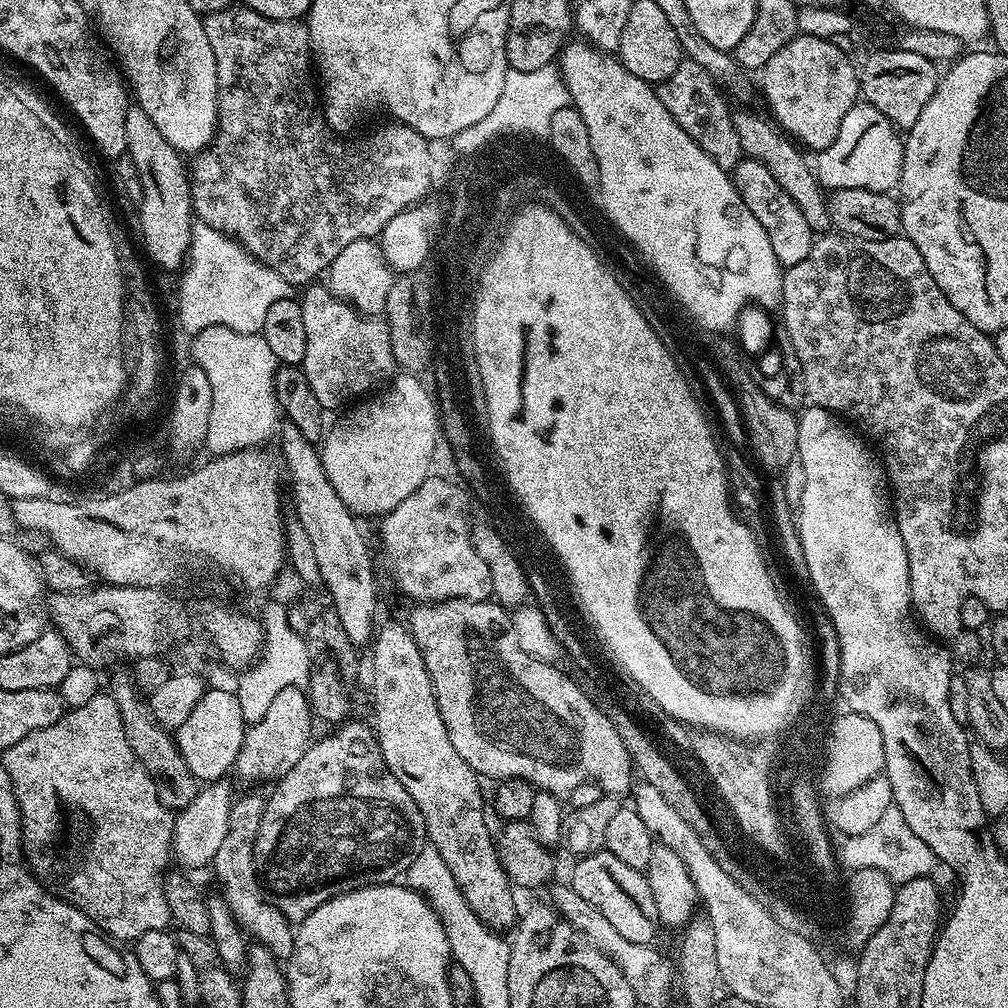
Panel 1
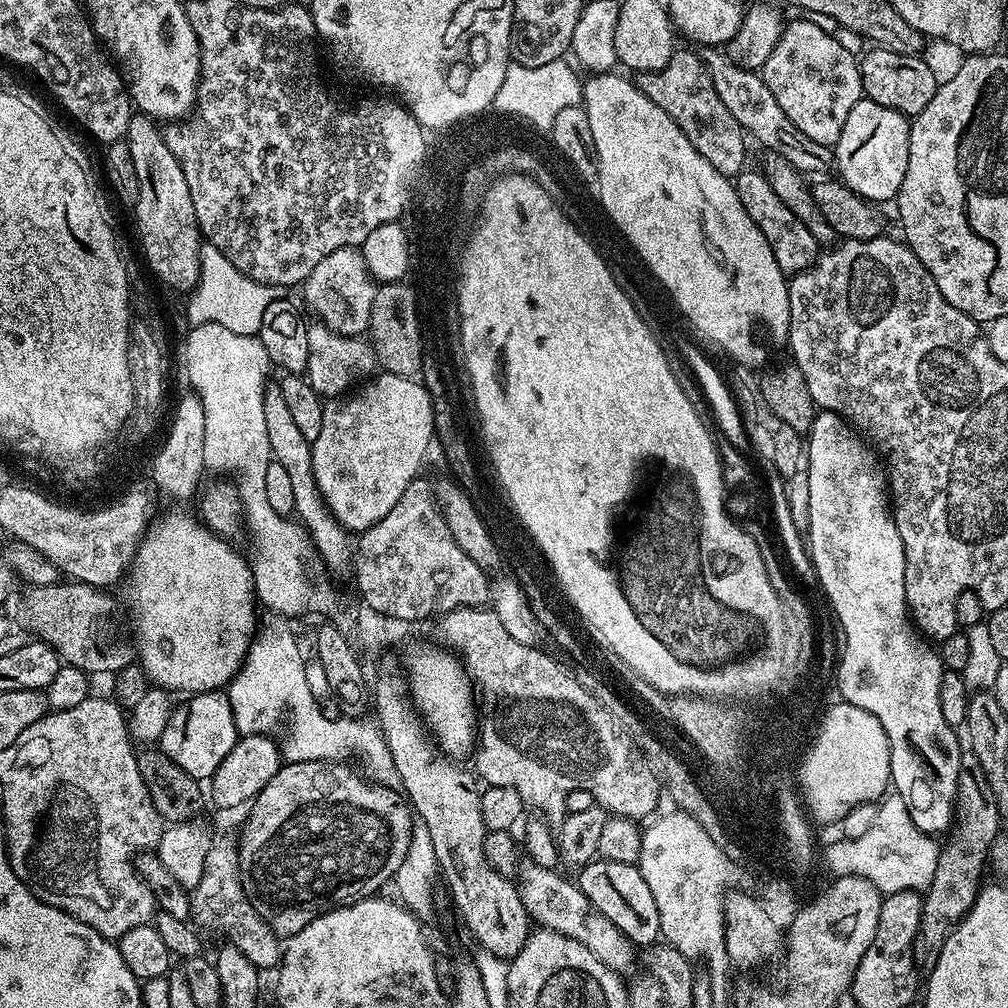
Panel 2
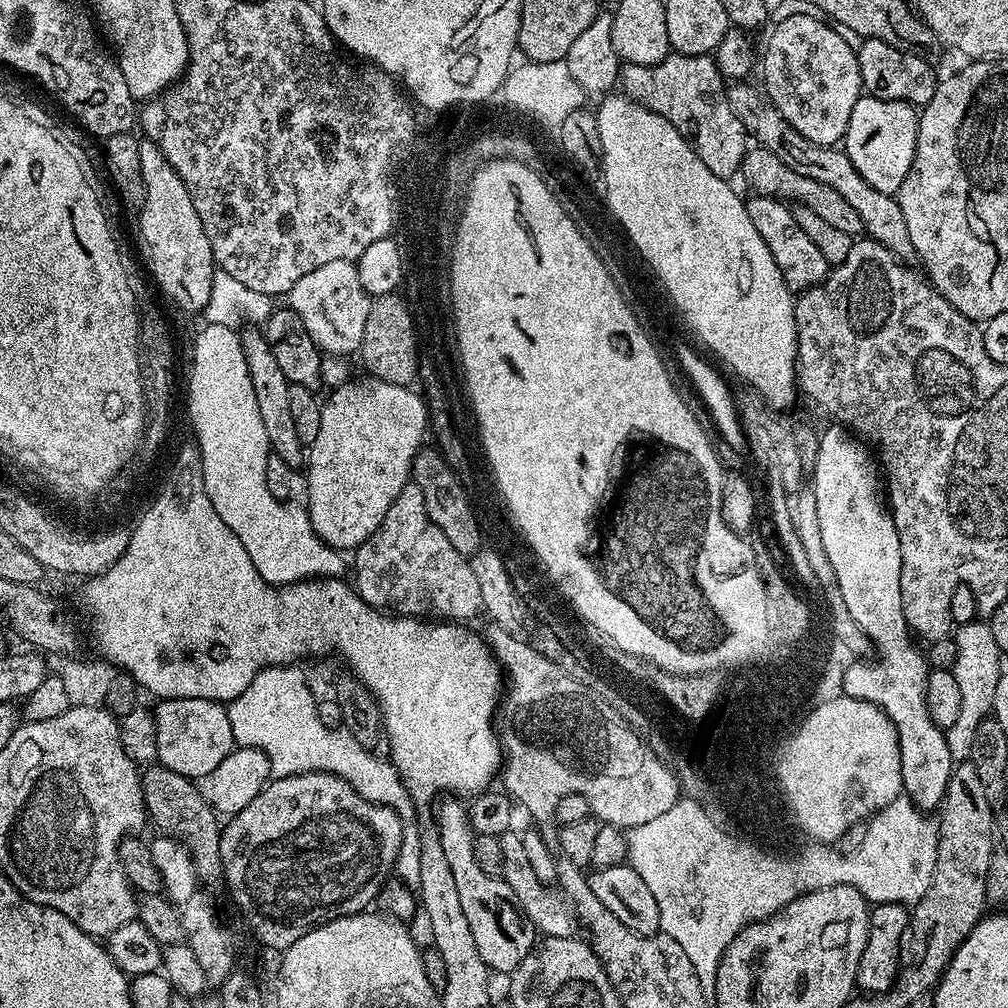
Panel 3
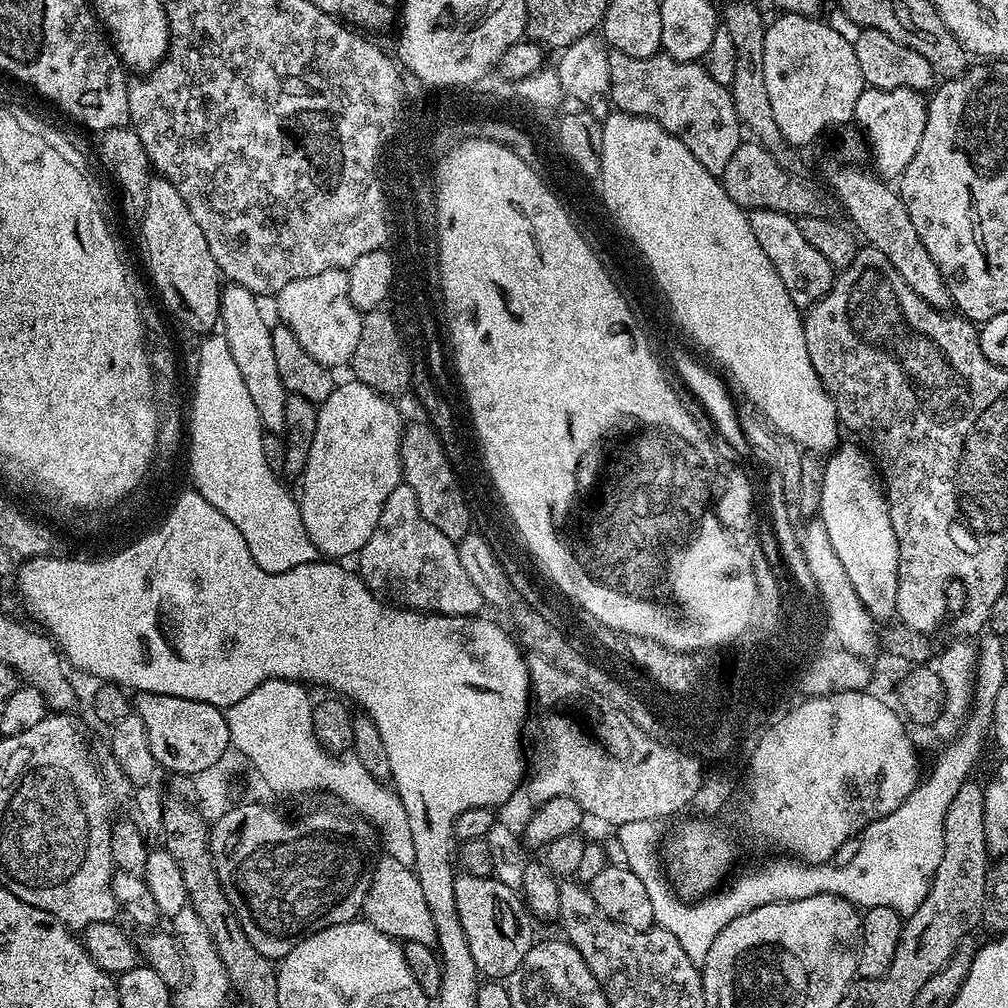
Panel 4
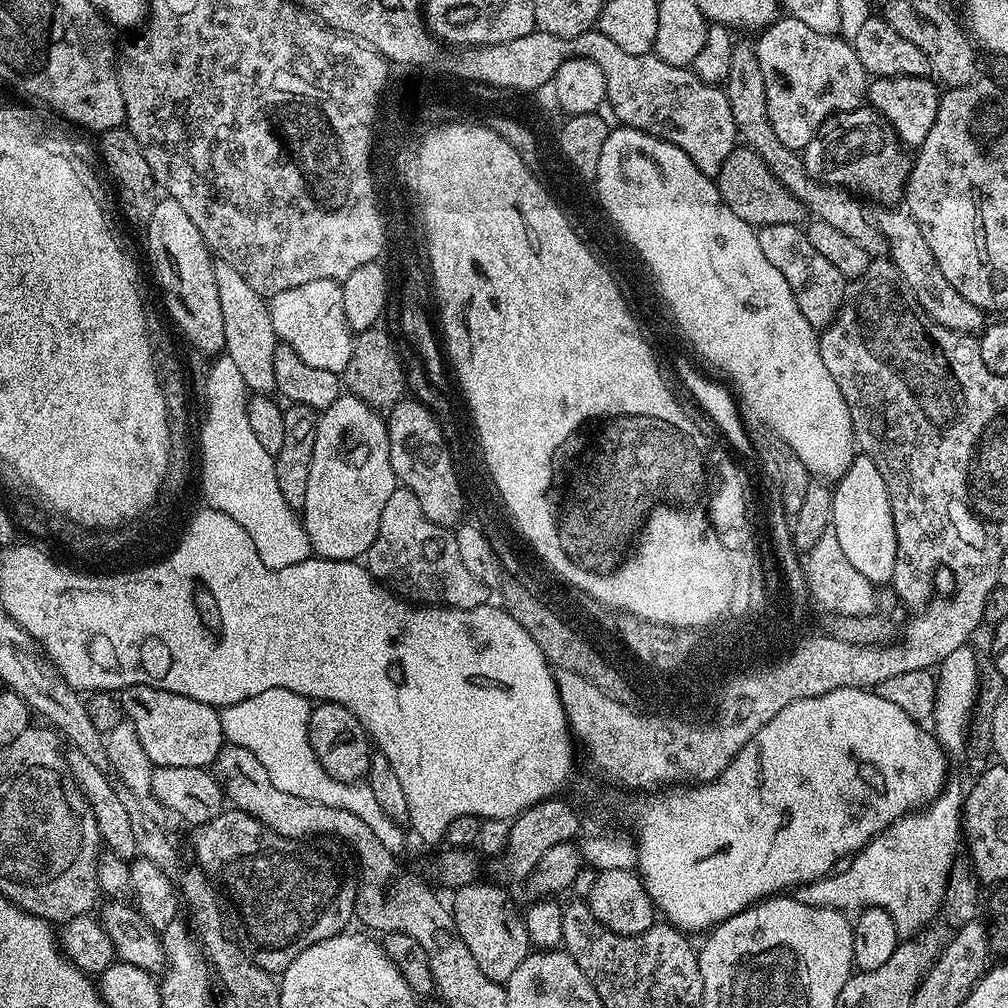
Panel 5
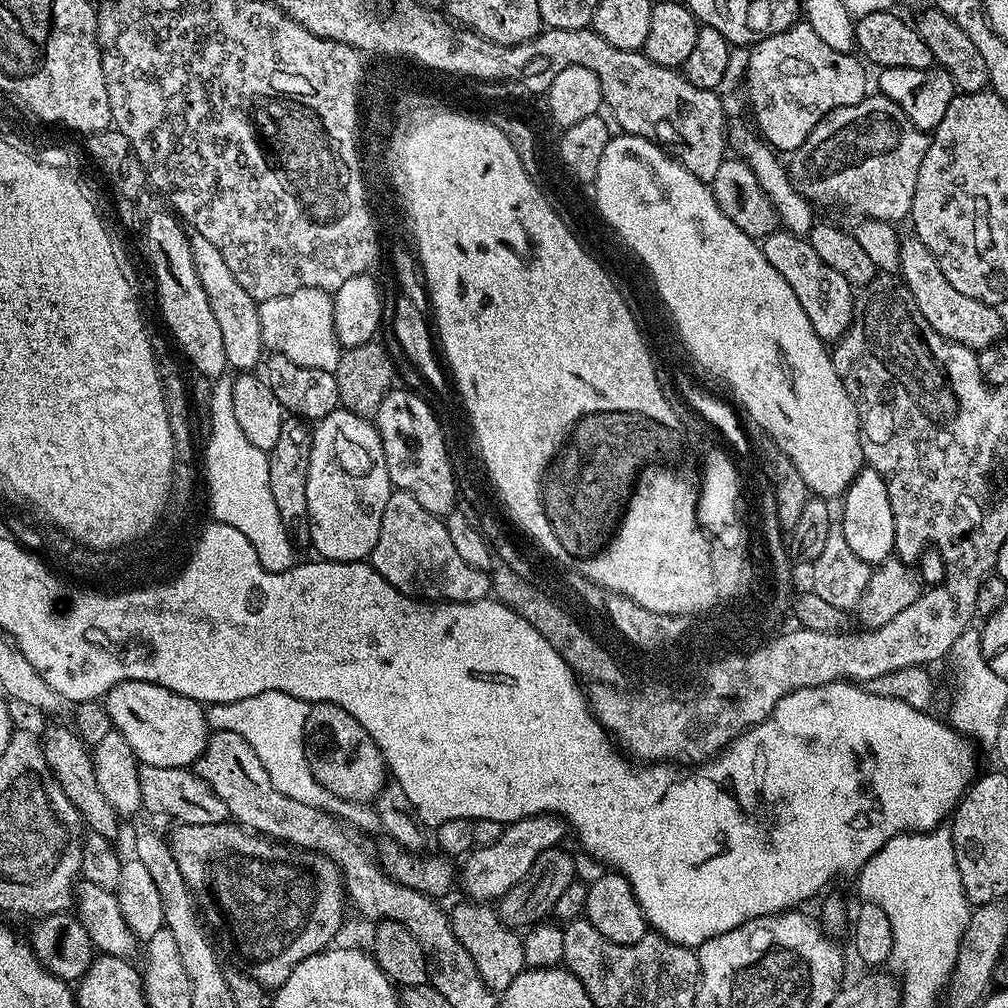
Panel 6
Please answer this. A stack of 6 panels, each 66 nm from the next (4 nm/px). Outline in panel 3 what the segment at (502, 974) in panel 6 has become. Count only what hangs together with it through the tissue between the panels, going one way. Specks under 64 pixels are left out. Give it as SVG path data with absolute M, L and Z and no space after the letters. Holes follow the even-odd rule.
M456 798L445 800L448 801L436 812L434 827L440 835L446 862L450 862L450 874L454 874L454 886L458 886L458 898L462 902L462 911L466 913L470 935L478 945L482 962L489 970L511 974L520 965L522 958L526 958L526 954L530 954L536 947L538 933L530 918L526 918L522 906L518 906L518 898L508 883L500 876L486 874L486 870L478 866L478 858L474 858L477 835L470 826L467 807Z

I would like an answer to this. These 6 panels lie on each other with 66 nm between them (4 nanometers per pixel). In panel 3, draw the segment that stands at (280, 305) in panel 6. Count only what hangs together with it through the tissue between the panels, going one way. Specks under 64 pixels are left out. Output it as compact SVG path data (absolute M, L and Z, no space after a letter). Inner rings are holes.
M350 260L326 262L318 270L310 270L306 278L298 278L286 293L286 304L302 318L306 334L315 342L321 353L348 358L359 353L362 334L366 334L366 314L370 314L373 297L369 296L359 281L355 263Z

